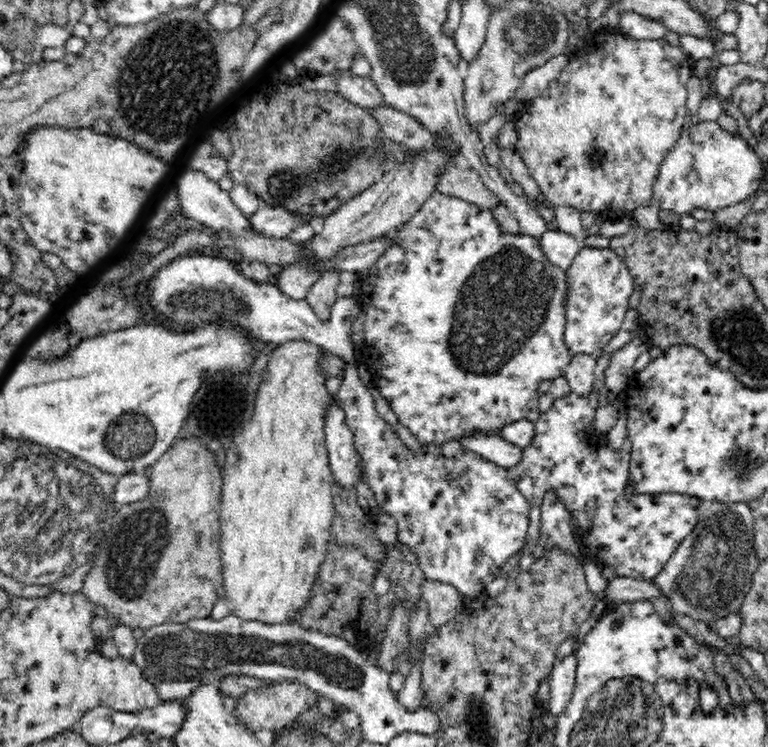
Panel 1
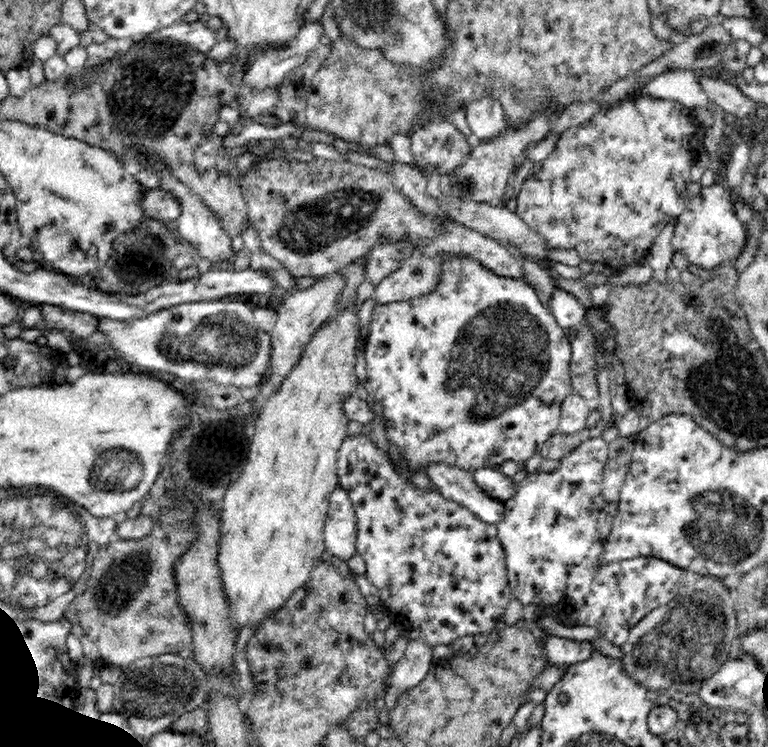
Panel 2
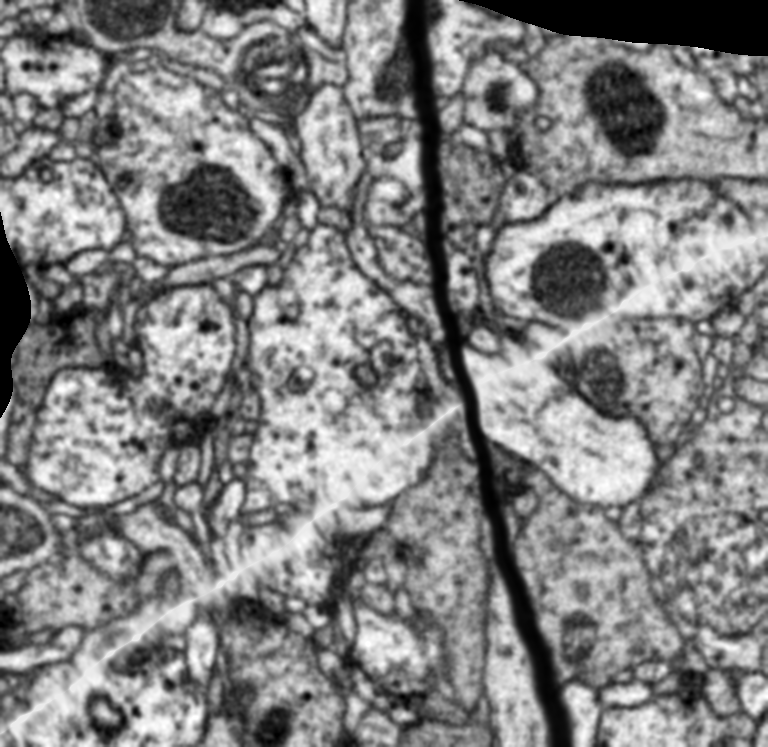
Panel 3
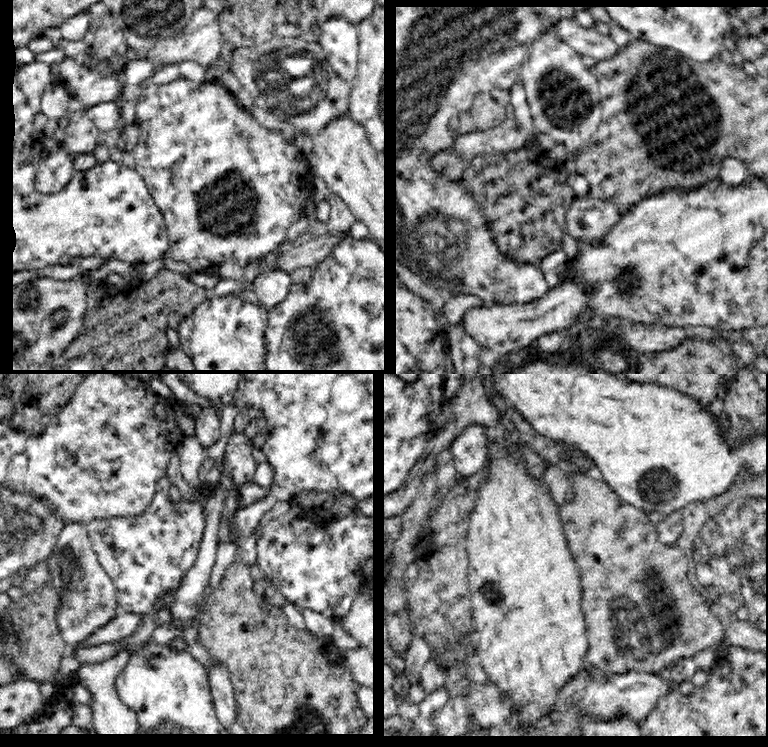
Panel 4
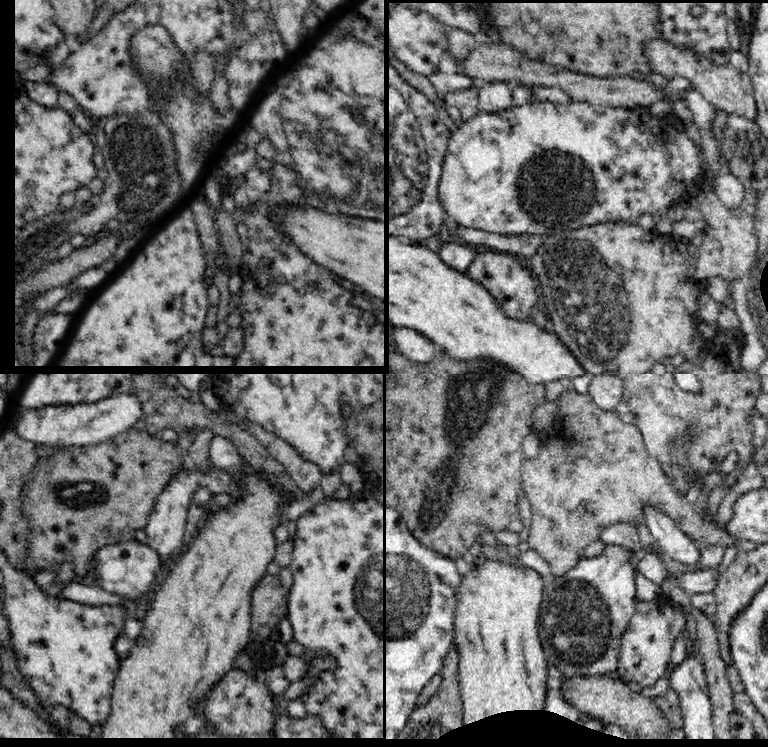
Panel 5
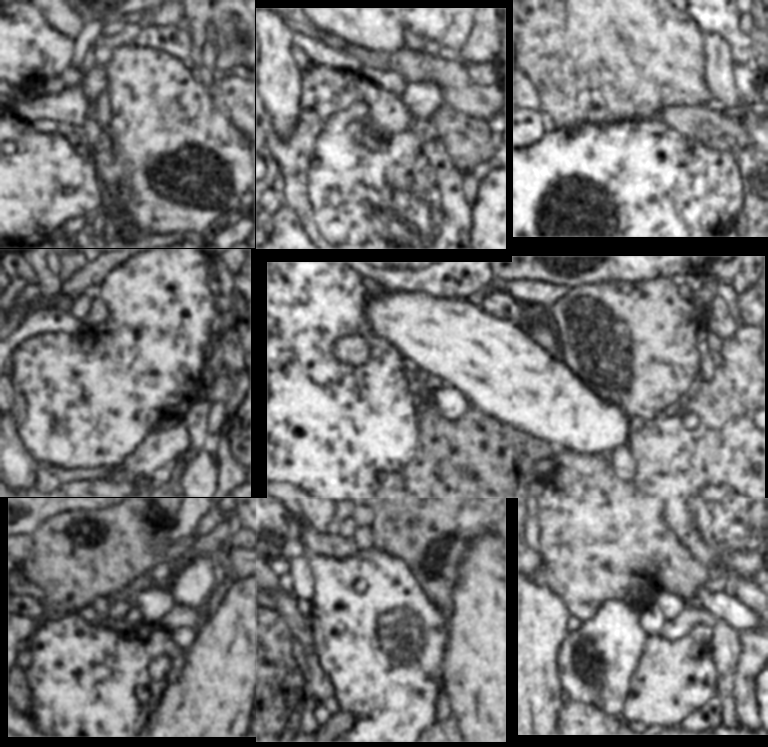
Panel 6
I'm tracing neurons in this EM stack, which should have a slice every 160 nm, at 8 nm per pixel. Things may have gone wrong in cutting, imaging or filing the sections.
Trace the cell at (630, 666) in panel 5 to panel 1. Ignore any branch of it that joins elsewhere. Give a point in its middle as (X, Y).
(11, 681)

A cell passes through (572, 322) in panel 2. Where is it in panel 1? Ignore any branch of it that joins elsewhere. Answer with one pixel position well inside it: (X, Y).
(559, 250)

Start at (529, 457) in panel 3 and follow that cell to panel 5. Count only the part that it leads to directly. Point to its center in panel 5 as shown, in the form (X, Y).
(409, 285)

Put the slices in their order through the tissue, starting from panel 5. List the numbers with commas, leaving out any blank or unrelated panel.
5, 6, 3, 4, 1, 2

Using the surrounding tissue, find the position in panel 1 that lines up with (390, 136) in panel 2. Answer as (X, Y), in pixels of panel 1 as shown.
(370, 80)

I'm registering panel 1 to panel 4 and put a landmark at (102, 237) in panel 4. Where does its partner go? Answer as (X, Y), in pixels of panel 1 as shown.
(719, 196)

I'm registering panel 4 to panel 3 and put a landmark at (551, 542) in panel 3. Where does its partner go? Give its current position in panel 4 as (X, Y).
(596, 535)

